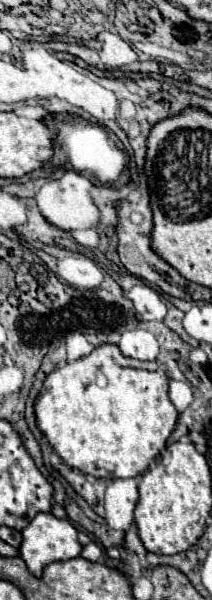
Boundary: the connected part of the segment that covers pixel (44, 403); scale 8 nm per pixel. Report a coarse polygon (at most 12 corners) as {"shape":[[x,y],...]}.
{"shape":[[115,344],[45,378],[35,420],[67,466],[135,478],[177,424],[161,368]]}

